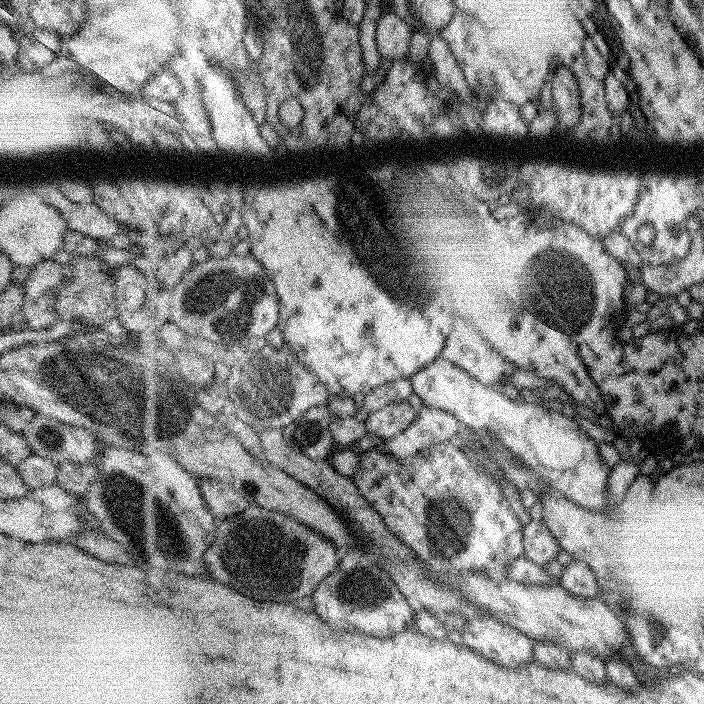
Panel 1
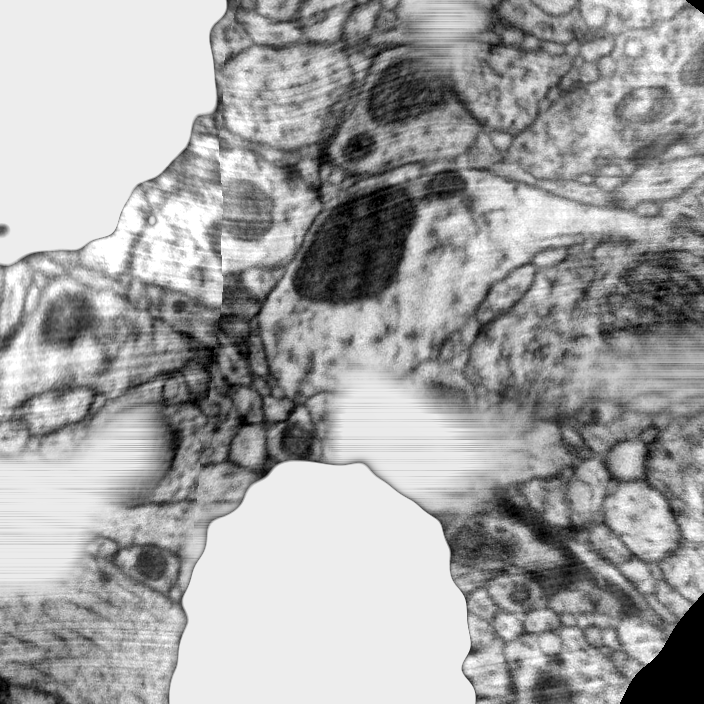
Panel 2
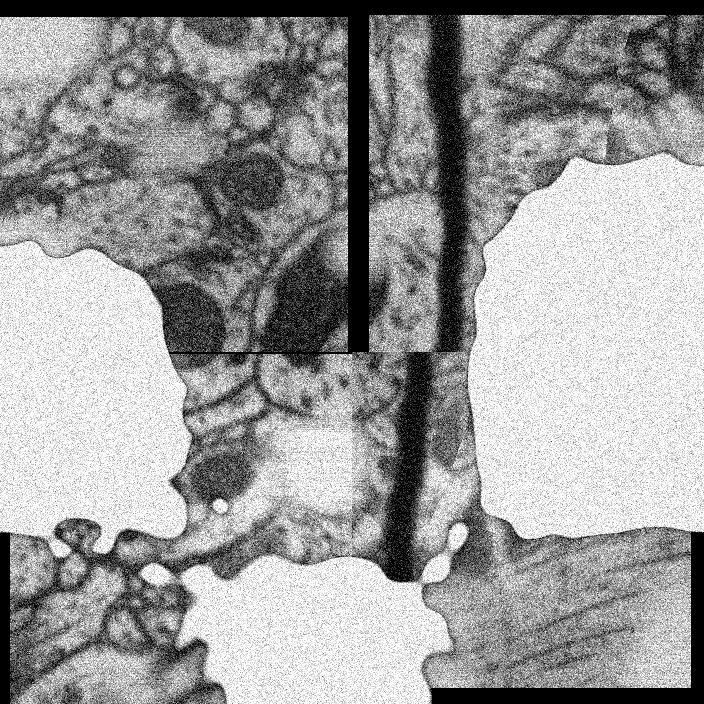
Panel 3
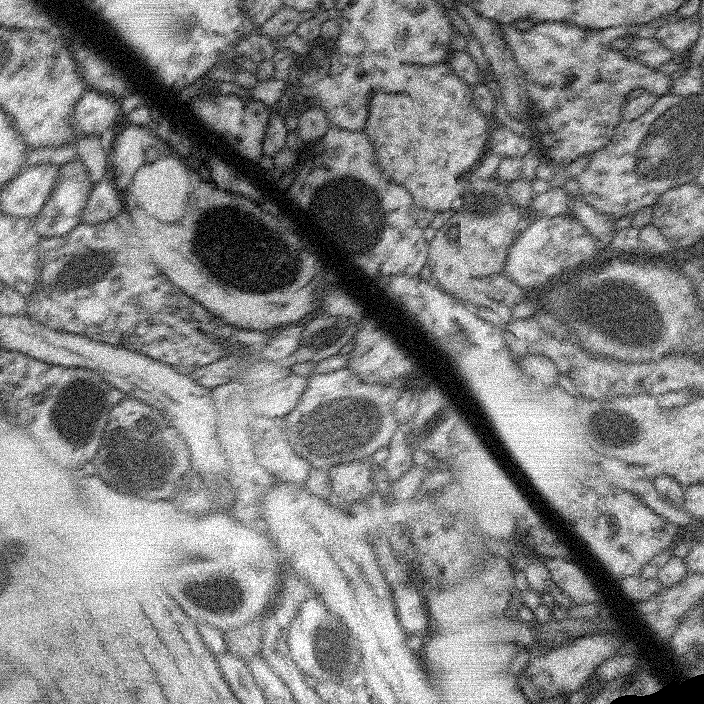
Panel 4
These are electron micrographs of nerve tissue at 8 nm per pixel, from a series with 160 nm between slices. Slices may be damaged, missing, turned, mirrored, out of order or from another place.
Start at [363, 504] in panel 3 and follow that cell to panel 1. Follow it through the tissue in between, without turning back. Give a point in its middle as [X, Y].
[429, 427]

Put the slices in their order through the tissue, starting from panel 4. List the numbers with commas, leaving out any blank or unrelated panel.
4, 3, 1, 2

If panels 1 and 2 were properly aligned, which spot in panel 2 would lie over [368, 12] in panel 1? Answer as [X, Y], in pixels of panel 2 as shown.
[590, 68]

